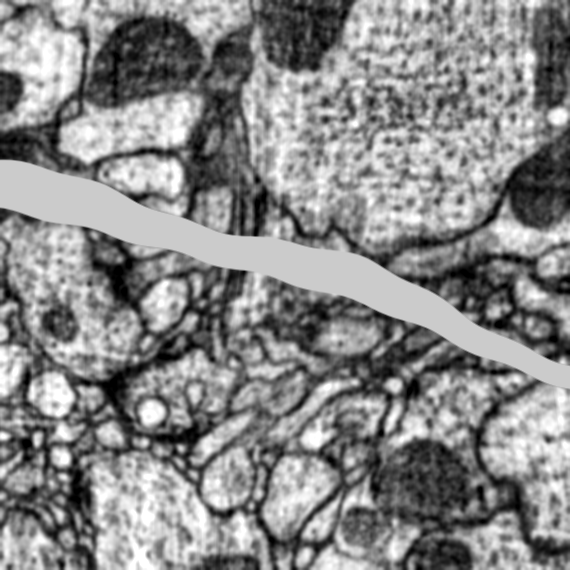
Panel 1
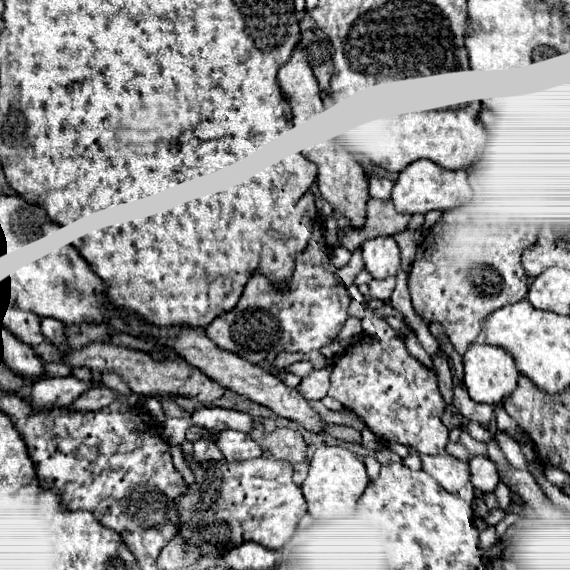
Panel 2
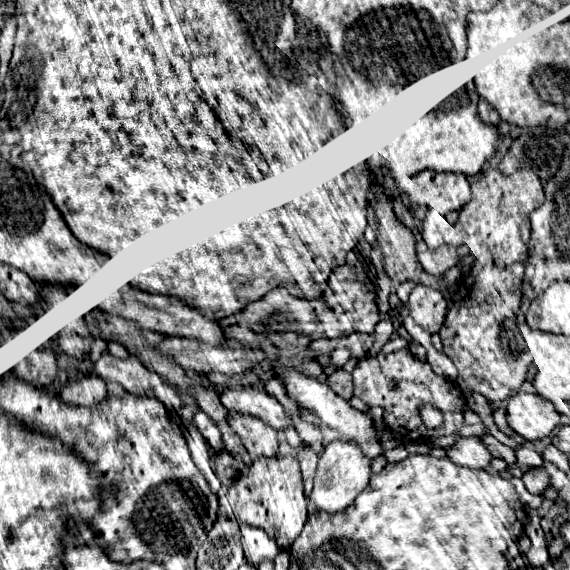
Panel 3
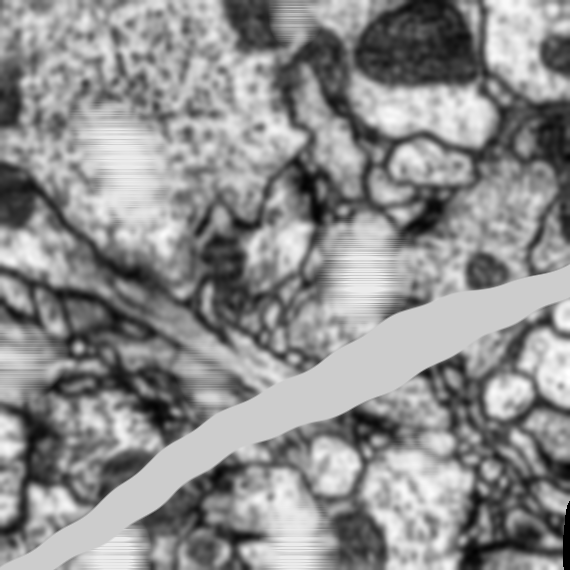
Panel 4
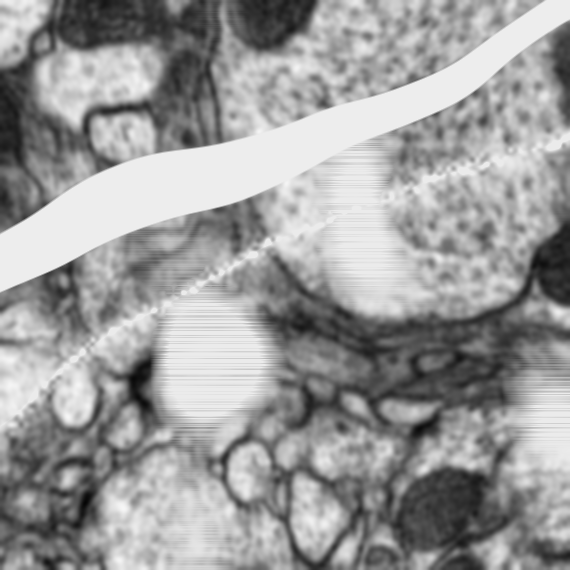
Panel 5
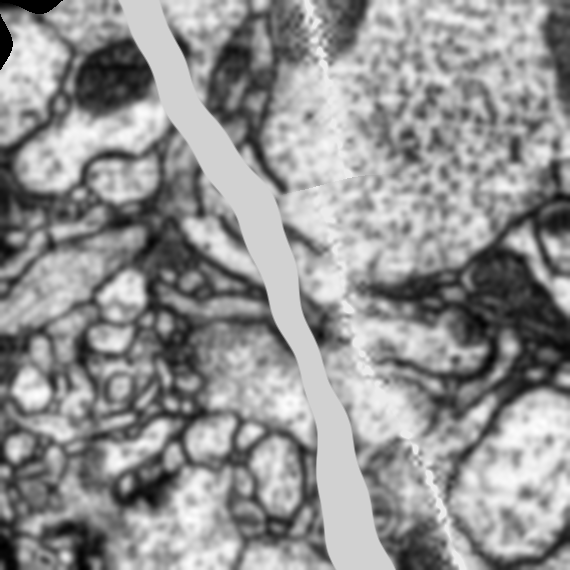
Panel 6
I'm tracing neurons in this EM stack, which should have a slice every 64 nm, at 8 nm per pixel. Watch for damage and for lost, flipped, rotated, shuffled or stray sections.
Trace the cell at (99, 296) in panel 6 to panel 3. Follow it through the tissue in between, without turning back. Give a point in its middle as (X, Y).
(429, 309)

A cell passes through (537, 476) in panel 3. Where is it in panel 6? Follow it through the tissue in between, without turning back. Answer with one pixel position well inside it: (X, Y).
(18, 448)

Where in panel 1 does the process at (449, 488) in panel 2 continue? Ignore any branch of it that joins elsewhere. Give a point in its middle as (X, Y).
(112, 435)

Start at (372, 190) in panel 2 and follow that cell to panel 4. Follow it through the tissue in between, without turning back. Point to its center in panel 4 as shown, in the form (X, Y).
(378, 154)

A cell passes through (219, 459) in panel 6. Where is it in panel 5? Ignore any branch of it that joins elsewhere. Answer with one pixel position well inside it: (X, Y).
(251, 472)

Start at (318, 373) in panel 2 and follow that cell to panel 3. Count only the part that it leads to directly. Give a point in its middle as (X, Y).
(340, 381)

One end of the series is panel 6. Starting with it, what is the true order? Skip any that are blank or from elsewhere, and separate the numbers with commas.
6, 5, 1, 3, 4, 2

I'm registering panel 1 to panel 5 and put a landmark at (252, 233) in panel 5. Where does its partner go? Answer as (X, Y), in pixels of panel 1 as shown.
(251, 197)

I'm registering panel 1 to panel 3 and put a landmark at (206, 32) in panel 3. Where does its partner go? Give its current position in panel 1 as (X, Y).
(380, 24)

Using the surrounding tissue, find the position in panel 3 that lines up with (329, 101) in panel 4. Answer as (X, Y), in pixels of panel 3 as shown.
(373, 179)

